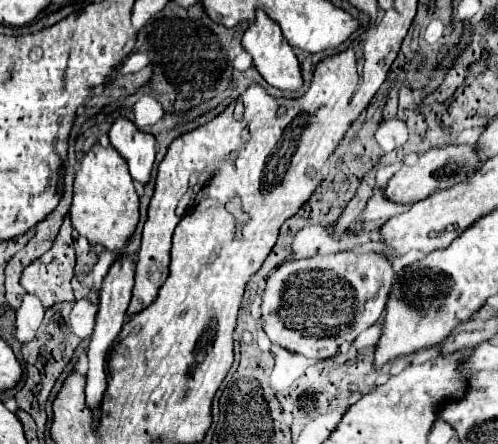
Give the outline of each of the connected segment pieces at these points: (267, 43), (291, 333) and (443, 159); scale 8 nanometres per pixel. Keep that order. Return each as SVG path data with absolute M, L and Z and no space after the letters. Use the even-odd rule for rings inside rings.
M256 10L256 18L250 22L250 26L246 28L246 32L242 36L242 46L252 54L254 66L258 68L258 72L264 76L264 80L268 84L272 84L276 88L282 88L282 90L296 90L296 88L302 86L300 64L298 64L298 58L294 54L294 48L284 38L278 22L268 18L266 12Z
M336 252L326 256L312 256L306 260L290 260L286 266L280 266L266 280L266 290L260 304L260 314L264 320L264 332L272 340L290 352L302 354L310 360L330 358L338 352L342 342L352 342L360 332L376 324L384 312L388 292L394 282L394 272L390 260L376 252Z
M442 146L442 148L430 148L428 152L418 156L418 162L408 166L404 164L386 184L384 194L390 202L396 204L414 204L426 196L430 196L434 190L450 188L454 182L460 182L460 178L466 178L470 170L476 170L482 164L474 148L470 146Z

